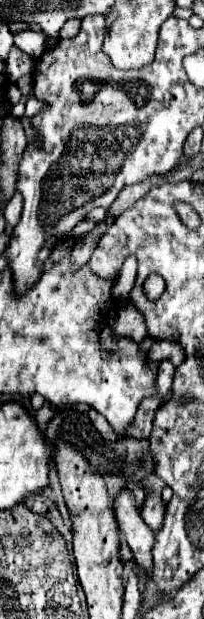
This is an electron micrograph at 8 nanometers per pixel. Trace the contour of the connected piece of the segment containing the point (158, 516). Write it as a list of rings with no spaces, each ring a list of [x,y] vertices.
[[[143,487],[143,491],[145,491],[145,499],[139,505],[139,515],[143,517],[143,521],[147,523],[147,527],[153,533],[159,533],[161,531],[161,525],[163,525],[163,515],[165,515],[167,503],[155,491],[145,489],[145,487]]]

